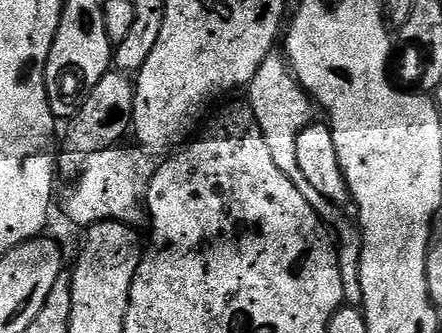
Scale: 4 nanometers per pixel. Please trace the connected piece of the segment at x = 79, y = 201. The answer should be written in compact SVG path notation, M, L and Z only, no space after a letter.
M113 147L110 149L99 149L96 153L87 154L84 170L80 173L80 178L76 181L76 186L68 193L68 202L64 209L68 212L68 217L76 225L91 227L100 224L101 221L121 221L123 225L137 227L145 224L146 205L142 200L142 181L140 185L140 169L136 166L136 157L125 147Z

